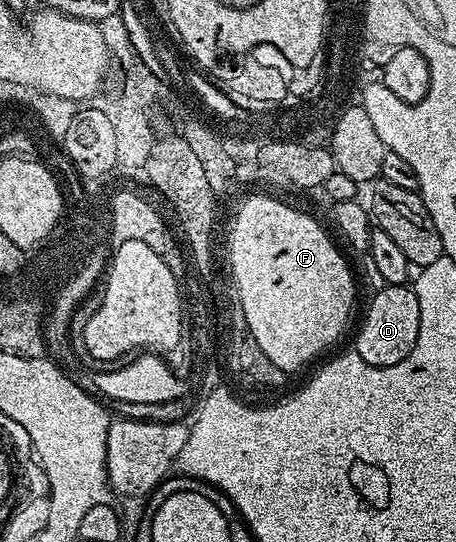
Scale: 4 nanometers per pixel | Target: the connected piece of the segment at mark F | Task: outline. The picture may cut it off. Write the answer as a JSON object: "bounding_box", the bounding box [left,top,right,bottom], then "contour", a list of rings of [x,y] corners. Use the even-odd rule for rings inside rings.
{"bounding_box":[230,194,354,372],"contour":[[[255,194],[247,199],[230,226],[232,286],[242,298],[244,320],[258,350],[278,370],[291,372],[308,365],[341,336],[354,306],[354,278],[349,264],[312,215],[289,206],[281,197]]]}

